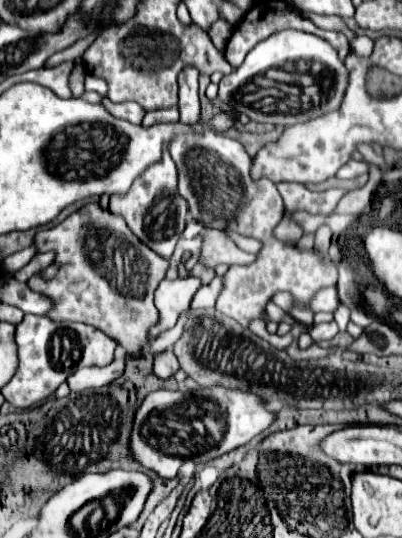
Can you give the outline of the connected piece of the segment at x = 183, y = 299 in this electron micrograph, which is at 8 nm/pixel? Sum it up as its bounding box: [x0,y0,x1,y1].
[151,277,199,337]

